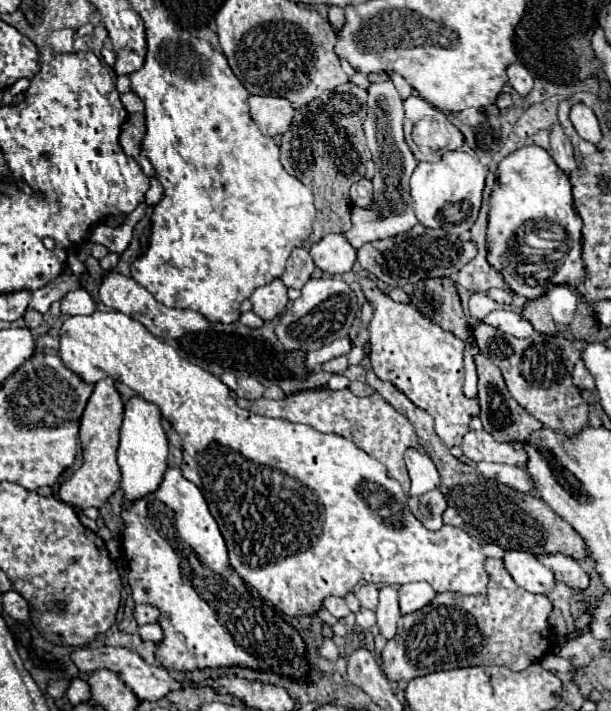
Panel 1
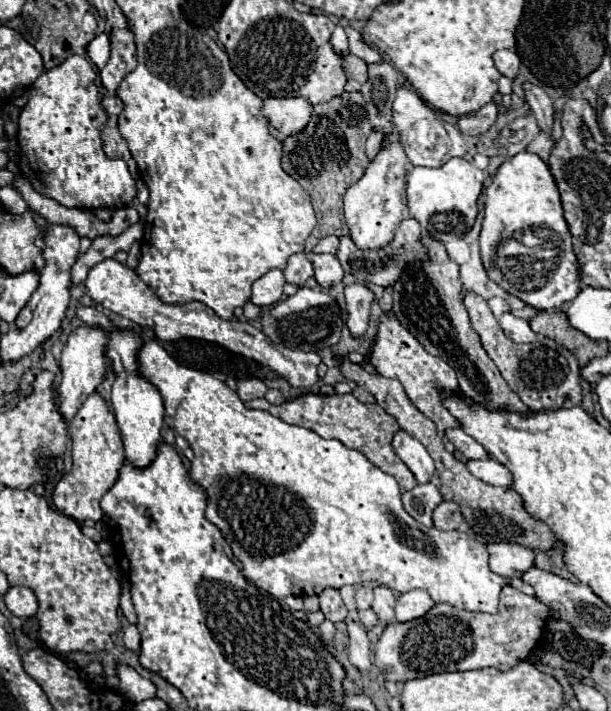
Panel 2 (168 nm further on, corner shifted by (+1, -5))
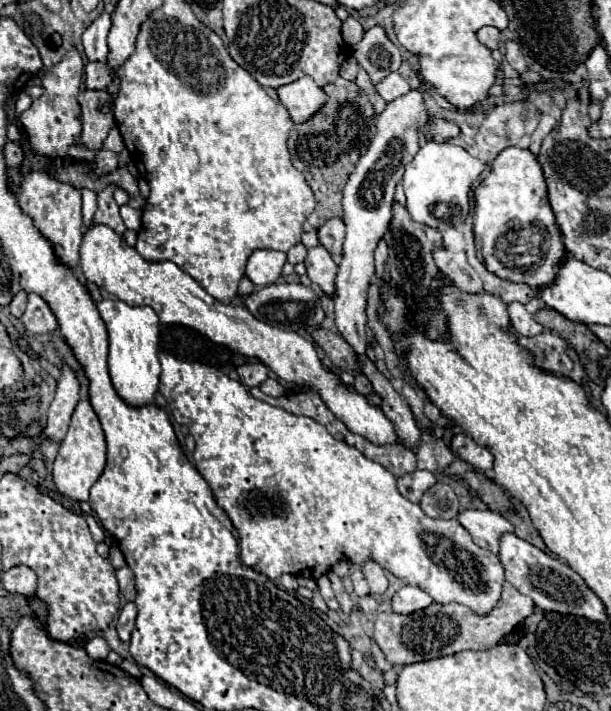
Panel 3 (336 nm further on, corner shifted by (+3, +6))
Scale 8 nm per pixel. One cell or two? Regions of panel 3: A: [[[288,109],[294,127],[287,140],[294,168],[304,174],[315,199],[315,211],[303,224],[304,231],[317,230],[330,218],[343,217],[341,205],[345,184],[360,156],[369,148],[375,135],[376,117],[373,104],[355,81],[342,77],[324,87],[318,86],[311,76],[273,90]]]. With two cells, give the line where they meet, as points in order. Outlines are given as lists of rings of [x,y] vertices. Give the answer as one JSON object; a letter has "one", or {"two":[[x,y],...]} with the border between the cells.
{"A":{"two":[[323,87],[326,100],[321,107],[307,120],[295,123]]}}

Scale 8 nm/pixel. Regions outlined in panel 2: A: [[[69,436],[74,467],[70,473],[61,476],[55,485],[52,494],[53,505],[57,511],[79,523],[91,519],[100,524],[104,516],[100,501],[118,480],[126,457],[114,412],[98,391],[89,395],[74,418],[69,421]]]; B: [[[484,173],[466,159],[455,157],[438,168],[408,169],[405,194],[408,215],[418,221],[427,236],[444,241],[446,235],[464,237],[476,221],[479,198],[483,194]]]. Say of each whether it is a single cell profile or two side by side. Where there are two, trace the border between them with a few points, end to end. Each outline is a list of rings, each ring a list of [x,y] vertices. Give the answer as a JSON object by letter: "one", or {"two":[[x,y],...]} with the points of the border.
{"A":"one","B":"one"}

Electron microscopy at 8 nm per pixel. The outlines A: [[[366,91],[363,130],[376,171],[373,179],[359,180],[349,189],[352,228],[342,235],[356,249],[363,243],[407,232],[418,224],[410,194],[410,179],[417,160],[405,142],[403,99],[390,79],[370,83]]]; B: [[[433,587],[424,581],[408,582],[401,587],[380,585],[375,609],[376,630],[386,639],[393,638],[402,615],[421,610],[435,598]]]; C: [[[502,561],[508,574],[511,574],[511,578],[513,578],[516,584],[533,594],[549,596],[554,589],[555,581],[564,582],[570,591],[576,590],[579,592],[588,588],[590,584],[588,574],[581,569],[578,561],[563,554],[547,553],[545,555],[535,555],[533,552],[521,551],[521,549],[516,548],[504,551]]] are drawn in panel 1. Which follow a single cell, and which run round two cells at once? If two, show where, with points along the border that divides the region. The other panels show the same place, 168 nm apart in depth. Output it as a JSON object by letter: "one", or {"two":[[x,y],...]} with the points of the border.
{"A":{"two":[[372,179],[373,203],[369,208],[352,207]]},"B":{"two":[[398,587],[397,601],[401,615]]},"C":{"two":[[538,555],[538,559],[551,570],[556,580]]}}

